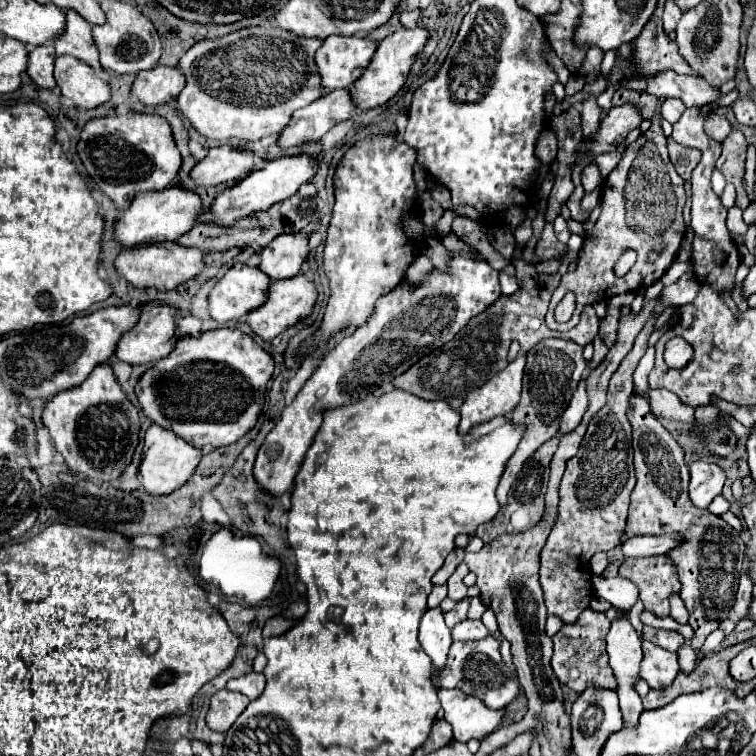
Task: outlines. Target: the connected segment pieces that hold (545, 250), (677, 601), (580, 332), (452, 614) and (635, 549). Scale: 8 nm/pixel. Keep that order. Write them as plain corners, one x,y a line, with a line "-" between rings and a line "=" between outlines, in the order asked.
546,222
544,232
542,232
542,236
540,236
540,240
538,240
536,248
534,248
534,254
536,254
540,260
546,260
546,258
562,256
566,250
568,250
568,248
566,248
564,244
556,242
556,238
554,238
554,230
552,230
552,224
=
672,594
672,596
670,596
670,606
672,606
672,614
670,614
670,616
672,616
676,622
686,624
686,622
688,622
688,610
686,610
680,594
676,594
676,596
=
588,304
584,310
582,310
582,320
578,322
576,328
572,328
570,332
564,332
564,338
568,340
574,340
578,342
580,346
586,346
594,340
594,336
598,334
598,316
594,312
594,308
=
466,596
466,598
462,598
462,600
458,600
458,602
456,602
456,608
444,614
446,624
452,628
454,624
462,622
462,620
466,618
466,614
468,614
468,608
470,608
470,598
468,598
468,596
=
662,534
662,536
632,536
622,544
622,554
626,558
666,554
676,544
678,544
678,536
670,536
670,534

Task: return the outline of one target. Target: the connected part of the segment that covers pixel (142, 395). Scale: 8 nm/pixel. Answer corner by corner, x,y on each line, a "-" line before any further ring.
220,328
204,332
200,336
178,338
174,350
138,378
134,392
144,416
150,422
166,430
172,430
176,436
184,438
186,442
200,450
208,446
220,448
240,440
256,424
264,404
266,382
270,380
272,372
274,372
272,356
264,348
260,348
248,334
244,334
238,328

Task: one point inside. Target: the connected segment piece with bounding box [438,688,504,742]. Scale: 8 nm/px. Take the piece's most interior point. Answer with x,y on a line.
469,717

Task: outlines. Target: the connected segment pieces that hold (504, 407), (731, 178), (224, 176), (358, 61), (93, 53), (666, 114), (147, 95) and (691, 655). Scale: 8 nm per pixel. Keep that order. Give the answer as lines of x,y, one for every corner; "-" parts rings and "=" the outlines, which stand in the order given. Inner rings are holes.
520,354
502,370
502,374
498,374
498,378
492,378
486,386
480,386
474,394
466,396
460,408
460,434
468,434
472,426
490,422
498,416
508,416
514,410
522,390
524,364
524,356
=
734,128
728,138
722,142
722,156
716,162
716,168
726,176
726,182
732,182
736,186
736,206
746,208
750,204
748,194
742,188
742,176
744,176
744,162
746,162
746,138
744,134
=
224,144
218,148
210,148
206,158
202,158
192,170
190,178
196,186
218,186
228,180
242,180
254,170
252,152
238,152
232,146
=
330,36
316,52
316,66
322,78
322,90
348,88
370,64
376,42
358,36
=
66,10
64,32
52,40
52,44
56,48
56,56
70,54
74,58
88,62
92,68
100,68
98,50
94,46
90,30
92,30
92,26
82,16
78,16
74,10
=
666,98
662,102
662,118
666,118
670,124
674,124
684,112
684,104
680,102
680,98
=
156,66
152,70
142,70
136,74
136,80
132,84
132,94
146,106
156,106
156,104
166,104
170,98
176,98
178,92
184,86
184,78
176,68
166,68
166,66
=
688,642
680,646
678,658
680,658
680,670
682,672
690,672
696,666
696,652
692,650
692,646

